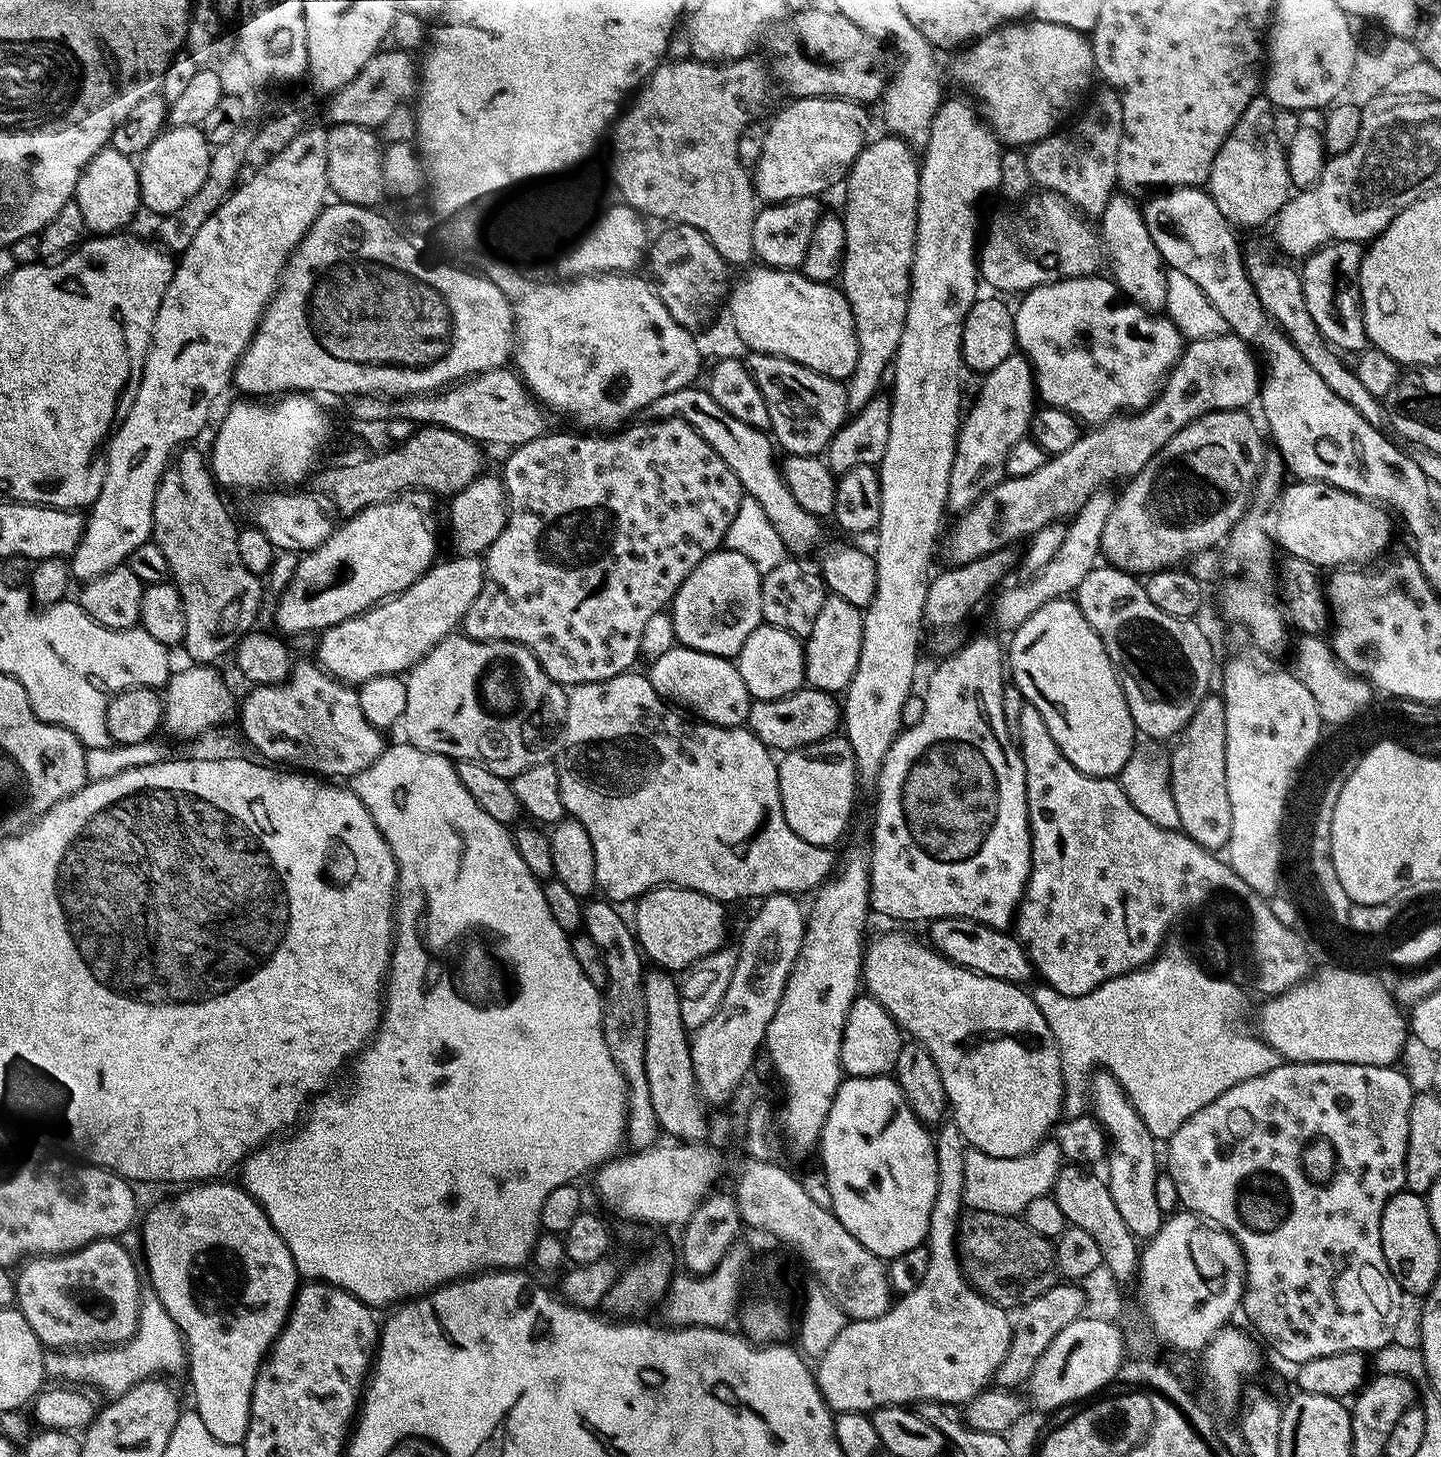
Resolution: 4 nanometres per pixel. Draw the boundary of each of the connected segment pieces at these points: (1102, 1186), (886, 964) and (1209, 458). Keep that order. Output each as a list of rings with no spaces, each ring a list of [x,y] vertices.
[[[1064,1166],[1057,1174],[1056,1184],[1050,1194],[1062,1209],[1065,1221],[1078,1230],[1086,1230],[1086,1234],[1098,1242],[1103,1264],[1110,1268],[1114,1278],[1121,1285],[1131,1285],[1138,1272],[1141,1249],[1126,1222],[1122,1222],[1122,1214],[1118,1214],[1118,1206],[1114,1206],[1114,1198],[1107,1183],[1101,1177],[1099,1180],[1087,1167]]]
[[[884,932],[865,947],[862,984],[867,995],[873,996],[915,1043],[930,1050],[934,1066],[942,1074],[951,1123],[958,1126],[965,1145],[994,1158],[1018,1158],[1034,1151],[1049,1139],[1064,1107],[1060,1051],[1046,1018],[1023,987],[960,968],[920,940],[904,932]]]
[[[1235,408],[1234,410],[1211,412],[1194,422],[1190,422],[1185,428],[1178,430],[1178,434],[1174,434],[1174,438],[1170,438],[1170,442],[1166,442],[1166,446],[1162,446],[1162,450],[1158,450],[1158,454],[1154,454],[1154,458],[1150,458],[1150,462],[1146,462],[1146,466],[1142,466],[1142,470],[1137,476],[1131,477],[1121,487],[1125,488],[1121,492],[1118,492],[1116,504],[1110,510],[1110,518],[1106,518],[1106,528],[1102,530],[1102,534],[1100,535],[1100,550],[1103,559],[1108,559],[1105,561],[1111,567],[1121,568],[1123,572],[1133,574],[1147,574],[1157,572],[1163,568],[1175,568],[1183,565],[1185,562],[1191,561],[1192,557],[1200,552],[1209,551],[1213,546],[1216,546],[1219,540],[1221,543],[1227,537],[1228,533],[1232,531],[1232,527],[1238,521],[1244,519],[1246,513],[1249,511],[1248,500],[1250,504],[1250,497],[1254,492],[1256,478],[1266,455],[1264,440],[1260,437],[1260,432],[1256,429],[1255,422],[1247,416],[1248,414],[1247,411]]]

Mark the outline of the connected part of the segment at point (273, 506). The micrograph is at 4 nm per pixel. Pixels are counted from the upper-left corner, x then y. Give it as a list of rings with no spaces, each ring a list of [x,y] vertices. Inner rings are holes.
[[[260,490],[249,495],[252,497],[248,500],[248,516],[252,519],[249,520],[251,527],[258,529],[272,544],[273,549],[280,551],[281,548],[284,552],[307,554],[322,546],[322,542],[326,542],[326,538],[332,536],[333,513],[319,495],[310,496],[296,491],[300,490]]]

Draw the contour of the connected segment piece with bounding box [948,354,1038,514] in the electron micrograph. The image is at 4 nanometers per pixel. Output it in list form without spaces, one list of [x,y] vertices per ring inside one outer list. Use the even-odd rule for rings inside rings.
[[[1023,354],[1003,359],[994,369],[983,373],[980,393],[972,409],[963,413],[960,432],[956,435],[956,453],[950,466],[948,508],[959,514],[966,511],[983,492],[1000,484],[1006,478],[1006,454],[1014,442],[1029,435],[1034,403],[1038,393],[1034,385],[1032,364]]]

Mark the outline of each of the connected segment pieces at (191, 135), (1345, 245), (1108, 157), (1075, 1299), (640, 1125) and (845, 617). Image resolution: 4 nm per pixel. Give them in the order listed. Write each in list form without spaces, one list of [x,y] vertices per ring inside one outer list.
[[[165,127],[160,136],[154,138],[154,142],[150,142],[150,146],[138,158],[138,182],[140,183],[141,205],[145,209],[149,208],[150,211],[156,212],[155,215],[157,217],[162,217],[174,210],[178,210],[178,206],[182,206],[182,202],[190,202],[190,198],[194,198],[194,194],[198,194],[198,190],[202,190],[202,186],[206,182],[208,171],[210,170],[211,157],[212,148],[200,127]]]
[[[1336,240],[1303,261],[1302,279],[1306,306],[1310,306],[1310,318],[1314,318],[1318,330],[1329,345],[1341,353],[1359,354],[1369,347],[1364,329],[1364,311],[1360,309],[1360,264],[1365,251],[1361,241]]]
[[[1107,86],[1098,88],[1087,101],[1088,109],[1086,104],[1079,113],[1080,121],[1069,132],[1057,131],[1040,143],[1031,145],[1026,152],[1033,185],[1066,198],[1077,212],[1088,218],[1098,218],[1104,213],[1110,198],[1117,191],[1118,150],[1124,137],[1119,92]]]
[[[1057,1282],[1045,1293],[1021,1305],[1012,1320],[1010,1348],[1006,1350],[1006,1358],[1002,1358],[1002,1364],[996,1371],[995,1387],[1016,1390],[1019,1389],[1019,1384],[1020,1387],[1027,1385],[1038,1358],[1046,1354],[1046,1346],[1050,1346],[1050,1342],[1058,1338],[1058,1333],[1070,1326],[1070,1322],[1079,1320],[1083,1311],[1084,1292],[1080,1286],[1072,1282]]]
[[[607,898],[589,899],[584,904],[583,931],[594,942],[598,942],[598,950],[602,950],[602,962],[606,962],[606,986],[602,992],[604,1013],[602,1014],[602,1034],[606,1038],[606,1050],[610,1050],[610,1058],[624,1075],[624,1083],[628,1085],[628,1126],[626,1140],[636,1150],[653,1147],[662,1133],[658,1114],[650,1102],[650,1086],[646,1082],[646,998],[644,997],[644,974],[646,960],[640,946],[636,942],[636,933],[624,921],[617,905]]]
[[[829,595],[818,610],[814,630],[804,644],[804,679],[807,687],[817,688],[833,694],[843,693],[858,670],[858,654],[862,654],[862,626],[864,618],[861,609],[854,607],[846,598]]]

